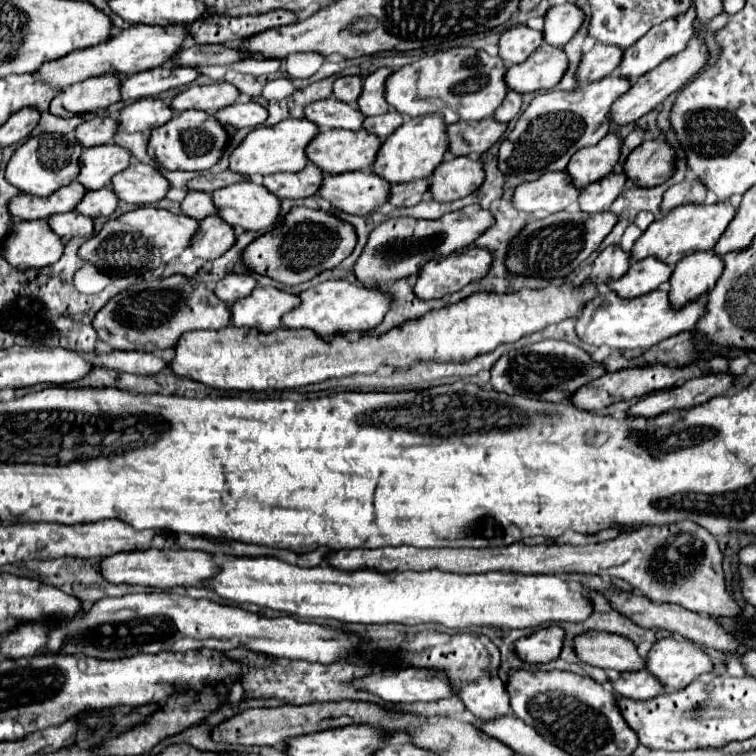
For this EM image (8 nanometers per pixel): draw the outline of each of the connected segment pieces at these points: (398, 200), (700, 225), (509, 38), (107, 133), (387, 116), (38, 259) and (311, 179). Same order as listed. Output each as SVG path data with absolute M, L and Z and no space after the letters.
M418 179L410 183L394 183L390 187L390 205L412 207L420 203L428 191L430 191L430 183L426 179Z
M726 199L712 205L706 203L686 203L678 205L660 219L654 219L650 227L642 233L642 237L632 247L632 259L640 261L644 257L658 257L662 263L674 267L682 257L694 253L694 251L710 251L716 247L720 235L728 227L728 223L734 219L736 207Z
M518 25L508 29L506 33L502 33L500 37L500 57L504 61L510 61L506 65L516 65L522 63L530 53L534 53L544 41L542 31L534 31L526 25Z
M92 117L86 119L78 129L78 141L84 147L94 147L94 145L102 145L102 143L110 143L114 139L118 131L118 121L110 119L110 117Z
M388 111L384 115L376 117L366 117L364 119L364 129L378 135L380 141L384 141L388 135L392 135L400 125L404 123L404 117L398 111Z
M46 219L12 221L12 231L4 241L4 259L14 267L48 267L64 253L62 239L50 229Z
M308 163L298 173L274 173L264 177L264 185L280 199L304 199L318 195L324 181L324 173Z

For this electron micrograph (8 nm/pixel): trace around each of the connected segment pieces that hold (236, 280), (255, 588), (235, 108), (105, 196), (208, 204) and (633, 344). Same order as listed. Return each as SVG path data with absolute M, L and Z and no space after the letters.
M230 273L226 275L222 281L216 283L214 293L226 301L226 303L234 303L246 295L250 295L250 291L256 287L256 279L250 273L238 275L238 273Z
M236 557L222 561L220 567L222 571L218 573L218 579L214 579L214 583L204 583L210 589L214 589L220 597L234 603L254 603L258 607L270 607L298 619L322 617L346 623L404 623L404 625L438 623L448 629L466 629L472 625L524 629L524 627L538 627L544 623L584 621L594 611L592 603L558 575L518 575L518 573L500 573L500 571L464 575L464 573L438 571L438 569L380 573L380 571L338 571L336 567L330 565L304 569L288 565L274 557L256 557L256 559Z
M248 101L248 103L234 103L218 111L216 117L224 127L234 127L234 129L260 127L268 119L268 111L260 103Z
M106 187L106 189L96 189L96 191L88 191L82 199L82 203L78 203L78 213L86 215L86 217L110 217L118 207L118 197L116 193Z
M188 191L186 199L182 201L182 213L192 219L204 219L208 215L218 215L218 207L212 201L210 193L204 191Z
M666 289L650 291L638 299L618 299L618 295L604 291L594 303L588 303L582 309L582 313L576 319L576 331L582 341L596 347L608 345L620 351L650 349L652 345L658 345L668 337L694 329L704 313L706 313L706 301L702 299L692 301L680 309L674 309Z

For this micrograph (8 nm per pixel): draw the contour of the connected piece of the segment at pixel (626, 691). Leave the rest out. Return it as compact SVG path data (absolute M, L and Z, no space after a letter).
M650 671L622 673L618 681L612 681L612 687L622 697L638 699L638 701L648 701L668 691L666 685L662 685L654 675L650 675Z

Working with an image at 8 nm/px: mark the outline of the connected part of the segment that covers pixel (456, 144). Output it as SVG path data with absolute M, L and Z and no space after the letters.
M482 119L482 121L462 121L448 125L448 139L450 139L450 153L454 155L482 155L486 153L508 129L506 123L496 119Z

